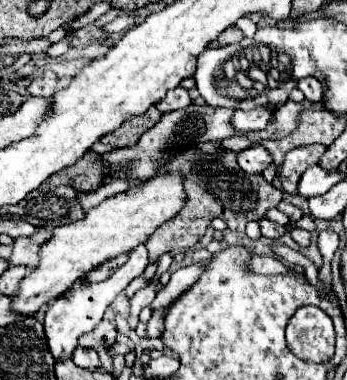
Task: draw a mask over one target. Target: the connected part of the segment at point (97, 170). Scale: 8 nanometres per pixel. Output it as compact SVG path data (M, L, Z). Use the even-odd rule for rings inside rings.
M85 153L75 165L59 171L59 175L53 175L53 187L59 185L71 185L79 191L95 191L99 185L103 185L103 169L105 163L99 161L99 155Z

